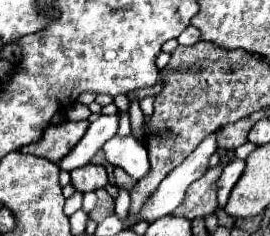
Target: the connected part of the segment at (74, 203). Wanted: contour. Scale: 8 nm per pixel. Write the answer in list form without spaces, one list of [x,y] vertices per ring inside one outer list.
[[[75,191],[75,195],[69,197],[69,199],[65,201],[65,209],[63,209],[63,213],[65,213],[67,217],[71,217],[77,209],[81,209],[81,201],[83,201],[83,193]]]

